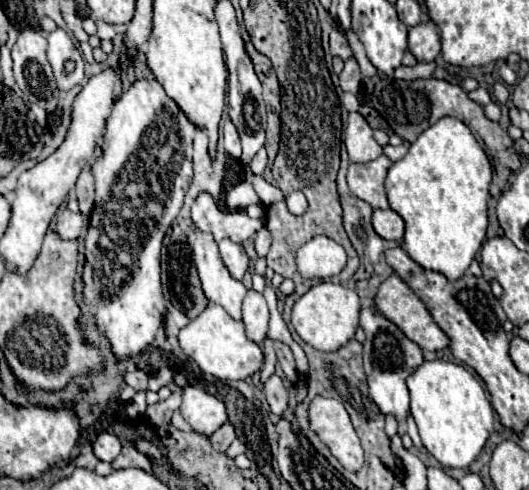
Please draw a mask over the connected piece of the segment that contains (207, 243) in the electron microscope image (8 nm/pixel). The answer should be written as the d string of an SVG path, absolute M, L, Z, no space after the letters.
M191 223L189 245L205 297L221 305L233 319L241 319L241 301L247 289L241 281L231 277L227 267L223 267L223 259L219 259L217 241L203 231L195 231L195 225Z

